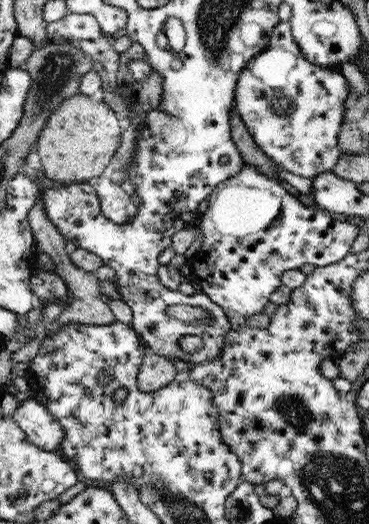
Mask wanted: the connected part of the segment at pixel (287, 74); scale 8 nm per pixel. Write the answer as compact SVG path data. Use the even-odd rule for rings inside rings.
M279 22L275 42L249 67L243 70L238 79L237 96L234 107L241 120L247 127L255 144L271 160L280 165L281 169L288 170L313 179L318 174L331 172L333 166L341 156L339 150L343 117L345 117L345 100L349 94L349 84L341 72L323 68L303 54L302 46L295 40L294 30L289 22ZM285 98L293 106L293 112L279 115L273 109L273 100Z

